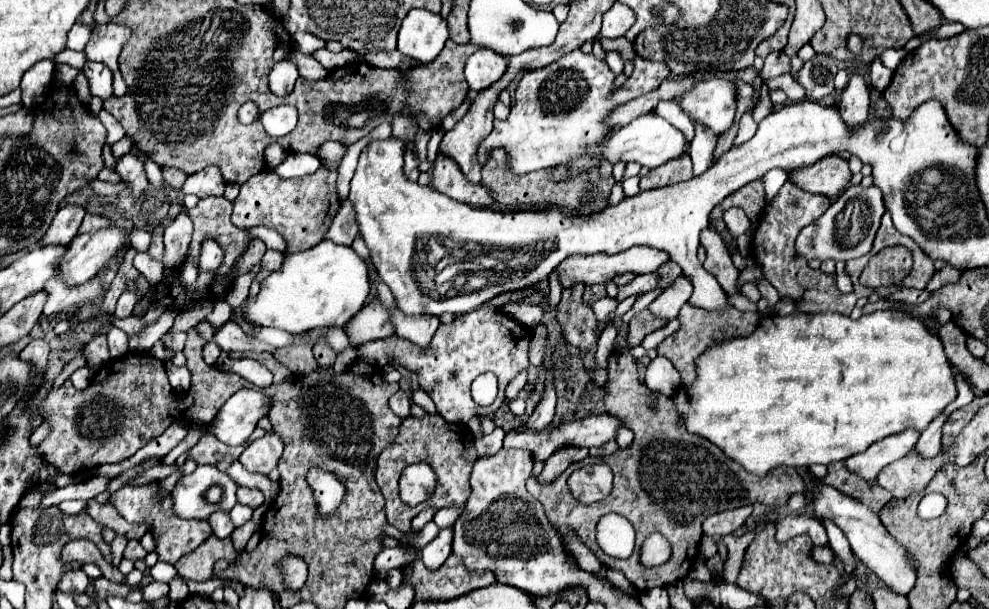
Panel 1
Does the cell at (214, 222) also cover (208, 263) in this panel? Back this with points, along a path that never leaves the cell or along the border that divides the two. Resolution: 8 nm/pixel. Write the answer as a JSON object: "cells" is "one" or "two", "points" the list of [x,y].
{"cells":"two","points":[[197,265],[202,242],[206,238],[216,239],[216,242],[220,244],[225,252],[224,264],[222,264],[217,273]]}

